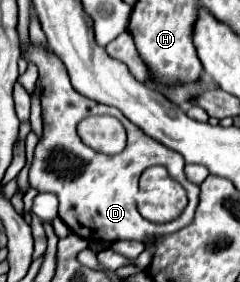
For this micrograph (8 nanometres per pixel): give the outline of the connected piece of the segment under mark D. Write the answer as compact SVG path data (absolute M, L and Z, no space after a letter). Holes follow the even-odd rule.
M19 41L19 51L21 51L21 59L37 65L39 83L41 83L43 135L33 151L33 161L29 167L29 183L39 193L55 193L59 197L59 217L63 219L63 223L79 237L85 237L91 241L111 241L111 243L121 241L121 239L145 241L157 235L175 233L183 229L185 225L189 225L193 221L195 207L199 201L199 185L193 185L191 181L185 179L183 157L179 157L179 153L167 149L165 145L159 145L159 141L147 137L141 129L135 129L135 125L131 125L131 121L127 121L127 117L123 117L119 109L109 107L109 105L99 105L97 101L83 97L79 91L75 91L69 81L69 73L63 61L49 47L35 45L31 41L27 43ZM89 115L113 115L123 123L123 127L127 129L127 147L123 153L103 155L83 145L83 141L77 135L77 125L81 119ZM151 165L167 167L167 171L175 175L173 179L179 181L189 195L189 203L185 211L175 221L169 221L163 225L155 225L143 219L141 213L137 211L135 193L137 193L139 175L143 173L143 169Z

